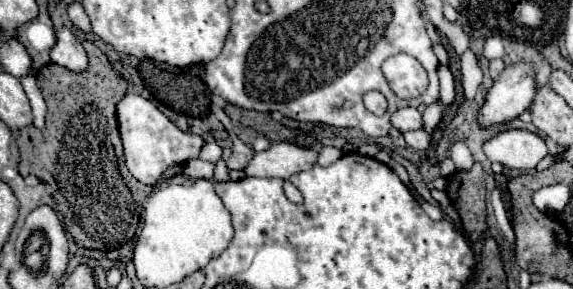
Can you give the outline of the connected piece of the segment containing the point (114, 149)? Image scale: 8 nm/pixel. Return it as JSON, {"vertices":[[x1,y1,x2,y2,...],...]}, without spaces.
{"vertices":[[85,41,83,47,89,57,89,67,83,73,69,71,55,63,45,65,37,73,37,85,43,93,49,113,47,113,47,121,43,129,37,129,31,125,31,127,21,129,17,137,17,147,21,153,21,171,33,173,41,181,51,185,55,207,63,213,65,227,69,235,73,235,77,245,87,247,87,249,117,249,123,243,133,239,141,209,143,209,143,201,151,193,151,187,139,183,129,173,125,165,125,157,123,157,123,145,119,139,115,107,125,97,127,81,113,69,109,59,97,45,93,45,91,41]]}

